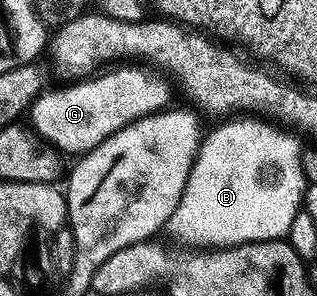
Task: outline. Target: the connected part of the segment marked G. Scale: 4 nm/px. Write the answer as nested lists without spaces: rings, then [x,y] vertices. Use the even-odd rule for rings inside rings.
[[[120,65],[124,66],[117,70],[108,70],[97,78],[84,76],[81,77],[84,78],[81,82],[72,82],[69,86],[58,87],[57,90],[45,89],[30,106],[31,129],[37,135],[40,133],[45,138],[43,141],[53,151],[61,150],[64,154],[83,156],[105,142],[114,132],[169,105],[166,79],[159,78],[140,66]]]

